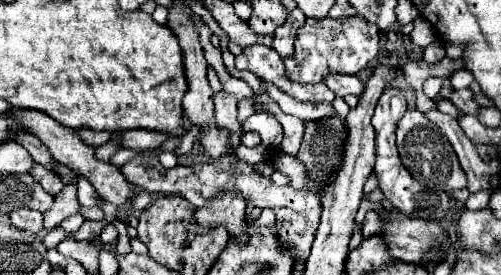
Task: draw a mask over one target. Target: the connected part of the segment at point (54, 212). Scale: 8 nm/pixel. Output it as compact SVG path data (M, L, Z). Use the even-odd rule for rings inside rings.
M73 170L73 173L77 176L76 180L65 185L62 191L55 196L52 207L44 213L44 228L38 235L40 240L43 240L44 236L54 227L60 225L65 218L79 211L80 204L77 199L77 182L81 174L76 172L76 170Z

